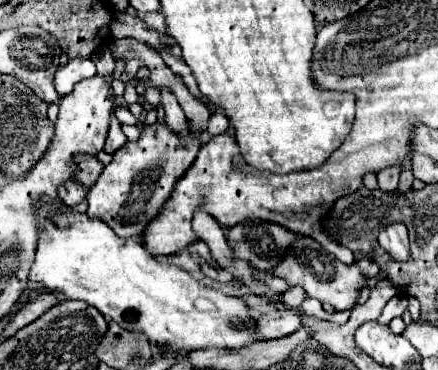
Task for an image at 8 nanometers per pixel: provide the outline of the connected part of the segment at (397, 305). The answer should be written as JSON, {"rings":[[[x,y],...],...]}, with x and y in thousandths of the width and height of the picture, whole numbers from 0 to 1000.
{"rings":[[[897,800],[897,805],[884,816],[879,838],[870,843],[865,870],[888,876],[902,854],[916,854],[925,838],[929,838],[929,805],[925,805],[925,800]]]}

